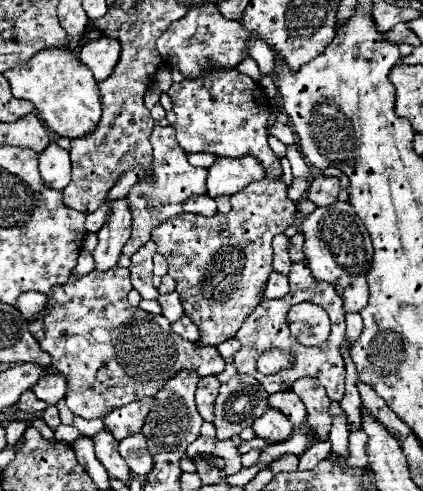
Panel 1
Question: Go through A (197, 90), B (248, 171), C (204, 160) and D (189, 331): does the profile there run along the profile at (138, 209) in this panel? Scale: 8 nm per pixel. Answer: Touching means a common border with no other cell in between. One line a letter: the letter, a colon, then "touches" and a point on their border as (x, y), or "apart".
A: touches (177, 141)
B: touches (205, 181)
C: touches (192, 164)
D: apart

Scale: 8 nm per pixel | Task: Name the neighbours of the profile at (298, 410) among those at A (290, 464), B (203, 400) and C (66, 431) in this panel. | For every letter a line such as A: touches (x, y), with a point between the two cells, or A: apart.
A: apart
B: apart
C: apart

